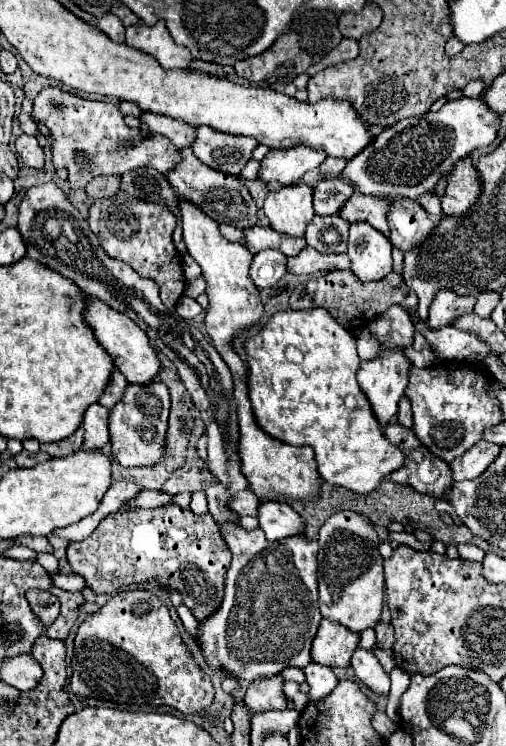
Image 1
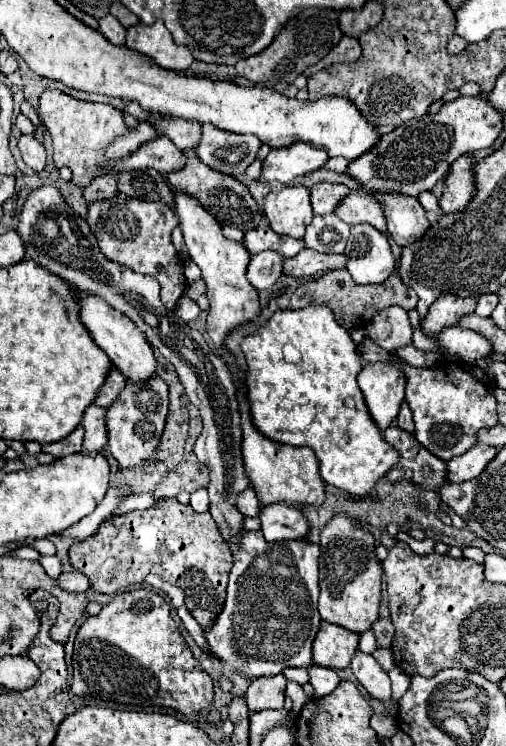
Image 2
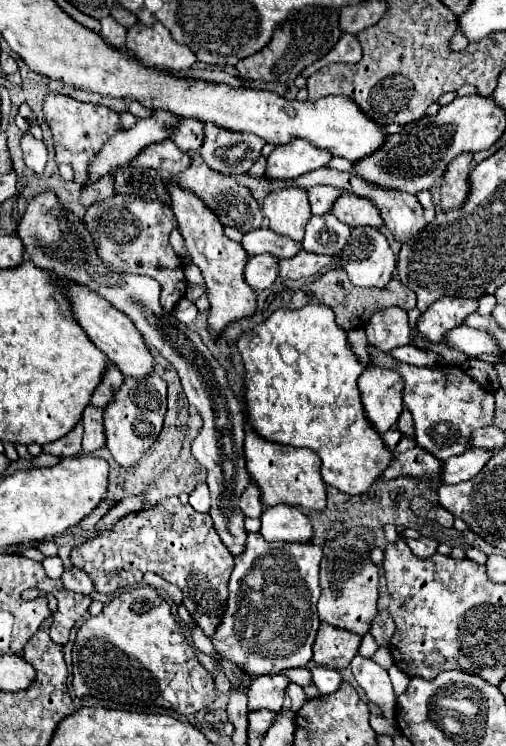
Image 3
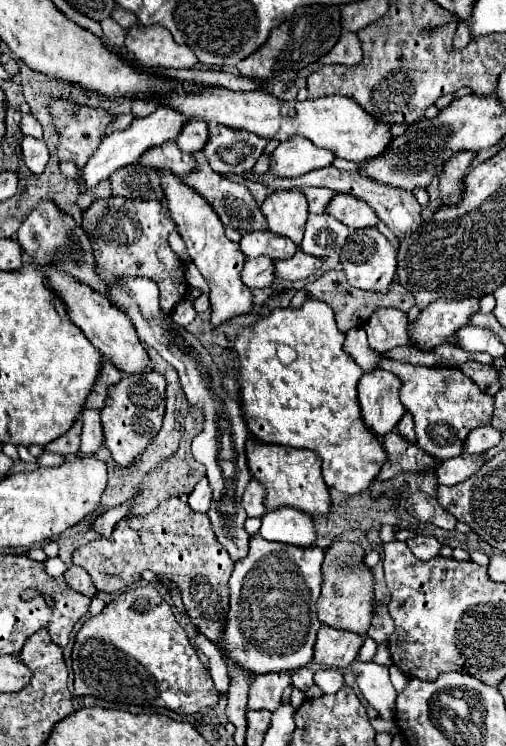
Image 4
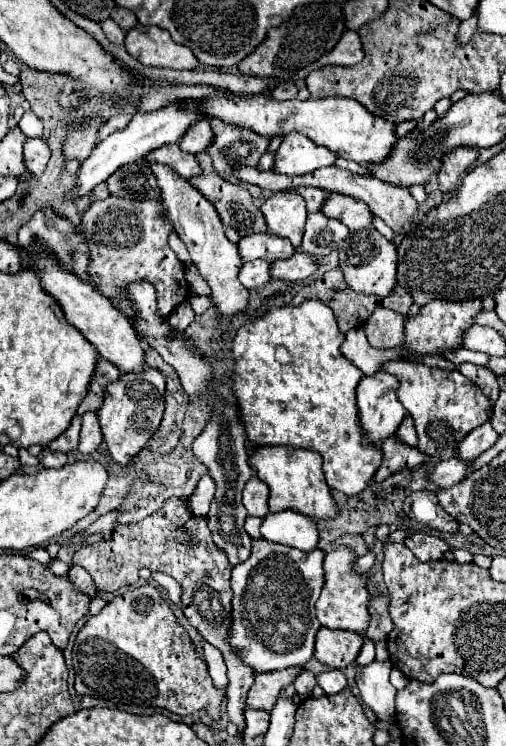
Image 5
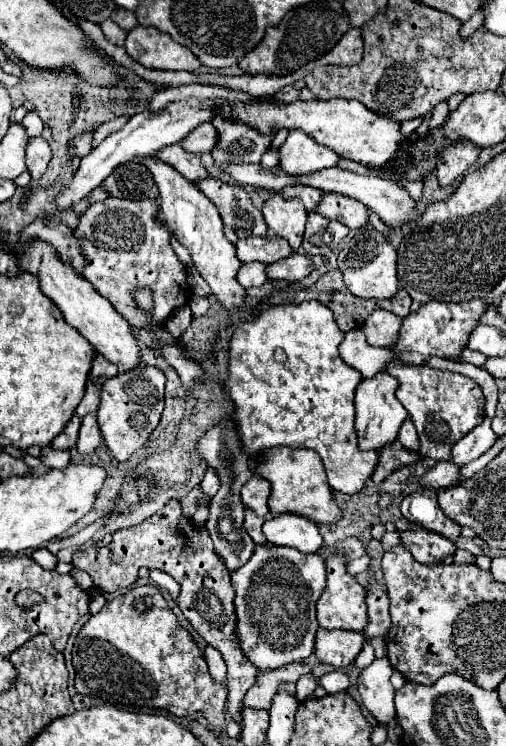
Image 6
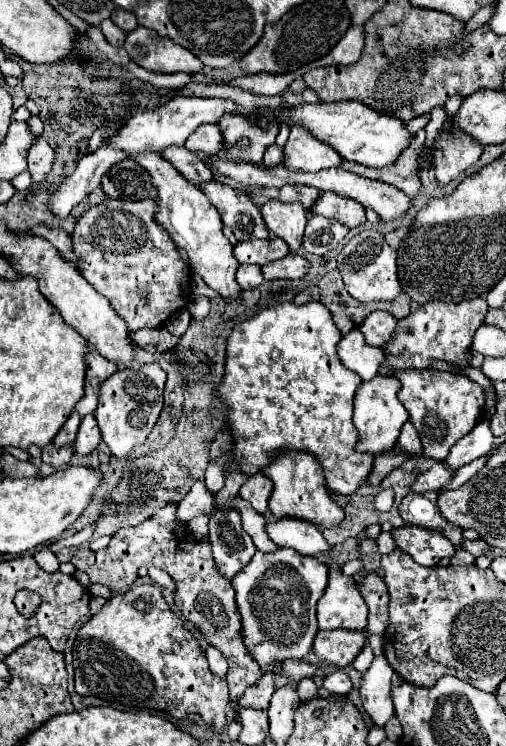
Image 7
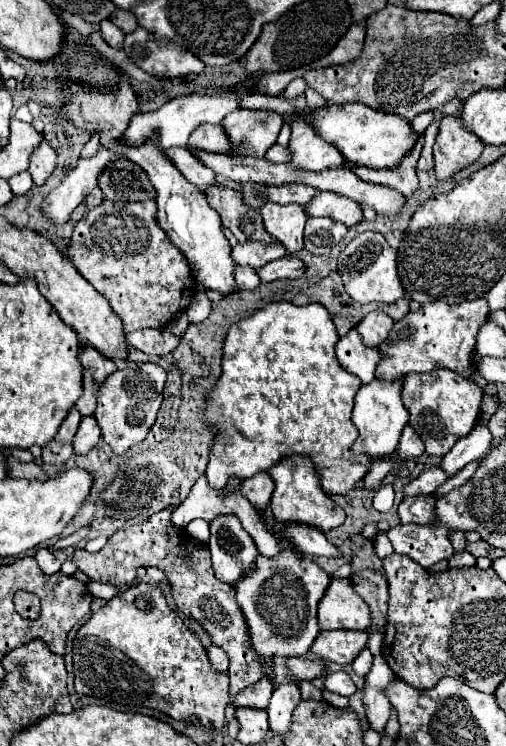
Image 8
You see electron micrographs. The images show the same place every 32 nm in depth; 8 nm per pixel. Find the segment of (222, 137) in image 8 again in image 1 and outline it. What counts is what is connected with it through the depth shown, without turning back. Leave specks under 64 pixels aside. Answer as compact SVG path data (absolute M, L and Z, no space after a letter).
M144 112L140 122L146 124L152 132L158 132L158 134L170 138L170 142L176 148L186 148L192 144L192 140L196 140L198 128L190 128L190 124L184 124L184 120L174 120L174 118L162 116L162 114Z

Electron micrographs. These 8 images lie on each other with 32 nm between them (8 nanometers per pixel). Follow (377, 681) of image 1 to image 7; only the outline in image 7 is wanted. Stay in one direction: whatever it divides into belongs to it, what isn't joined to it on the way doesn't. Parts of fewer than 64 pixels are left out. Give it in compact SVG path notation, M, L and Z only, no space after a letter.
M376 656L368 672L362 676L360 686L360 698L364 704L364 710L372 718L376 726L384 726L394 716L394 704L390 700L390 688L394 670L386 662L384 656Z

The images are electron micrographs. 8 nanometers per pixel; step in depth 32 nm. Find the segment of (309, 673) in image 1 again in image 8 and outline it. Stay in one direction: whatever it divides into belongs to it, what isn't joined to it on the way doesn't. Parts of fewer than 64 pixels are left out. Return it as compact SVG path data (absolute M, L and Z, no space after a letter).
M332 672L324 678L324 688L328 692L334 692L334 694L340 694L340 696L352 696L356 692L356 686L352 682L352 678L346 674L346 672Z

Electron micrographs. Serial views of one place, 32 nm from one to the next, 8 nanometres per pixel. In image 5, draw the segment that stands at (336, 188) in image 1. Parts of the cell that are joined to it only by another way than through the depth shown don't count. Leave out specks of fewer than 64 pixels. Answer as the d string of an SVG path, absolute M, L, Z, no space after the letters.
M296 188L296 190L292 190L292 192L300 194L300 196L304 198L308 212L320 212L320 206L322 206L324 198L328 196L326 192L318 190L318 188Z

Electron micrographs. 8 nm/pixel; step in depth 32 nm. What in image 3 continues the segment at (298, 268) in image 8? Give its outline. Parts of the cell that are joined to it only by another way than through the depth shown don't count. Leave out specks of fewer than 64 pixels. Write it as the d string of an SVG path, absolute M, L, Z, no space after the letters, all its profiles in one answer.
M300 250L294 258L280 260L280 276L290 280L300 280L320 272L324 266L328 266L328 262L332 262L330 256L318 256L318 254Z

